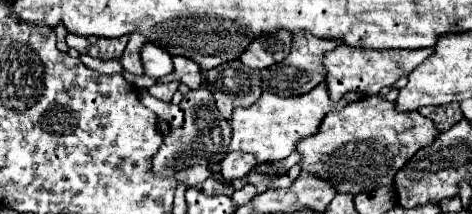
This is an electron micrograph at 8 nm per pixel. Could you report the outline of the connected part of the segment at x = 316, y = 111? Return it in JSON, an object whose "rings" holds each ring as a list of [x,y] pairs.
{"rings":[[[322,82],[322,86],[316,86],[316,90],[312,90],[308,94],[302,94],[302,96],[292,96],[292,98],[280,98],[276,94],[264,92],[262,98],[256,100],[252,106],[236,108],[232,118],[228,120],[228,124],[232,126],[230,150],[250,152],[250,154],[256,156],[258,162],[272,162],[272,160],[286,158],[294,152],[296,140],[300,140],[304,136],[310,136],[318,130],[326,112],[341,110],[350,102],[360,98],[359,96],[360,94],[355,92],[348,92],[337,103],[332,102],[328,98],[324,82]]]}

